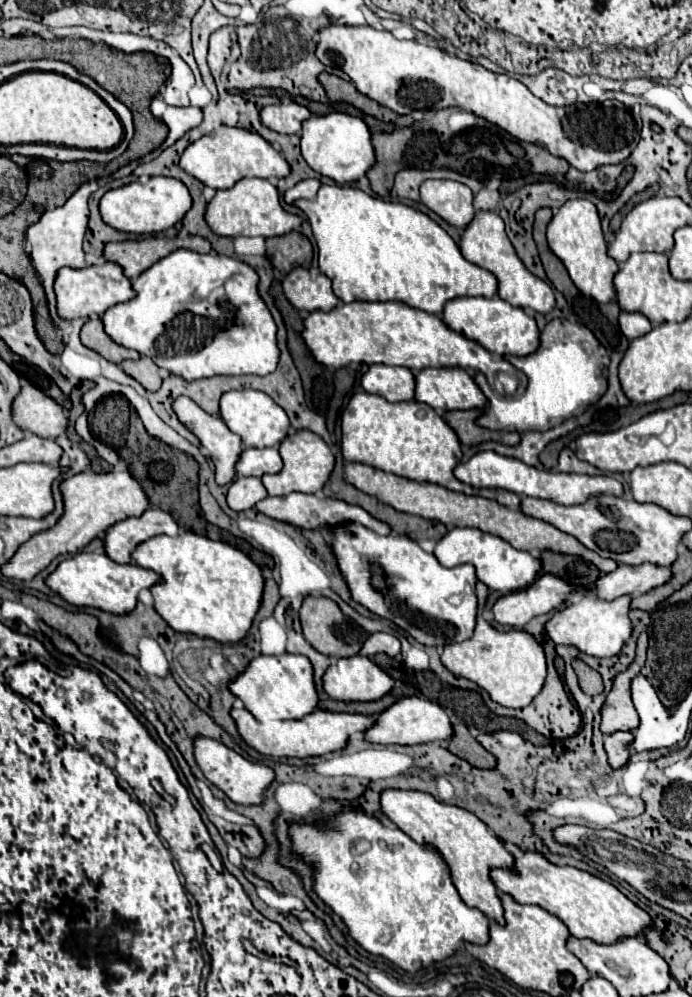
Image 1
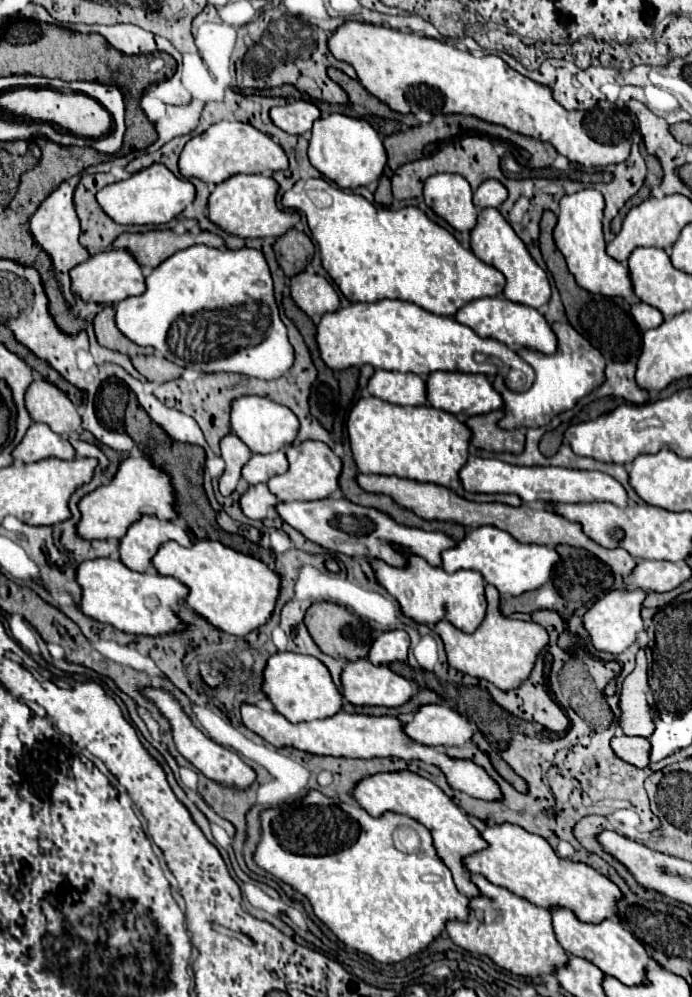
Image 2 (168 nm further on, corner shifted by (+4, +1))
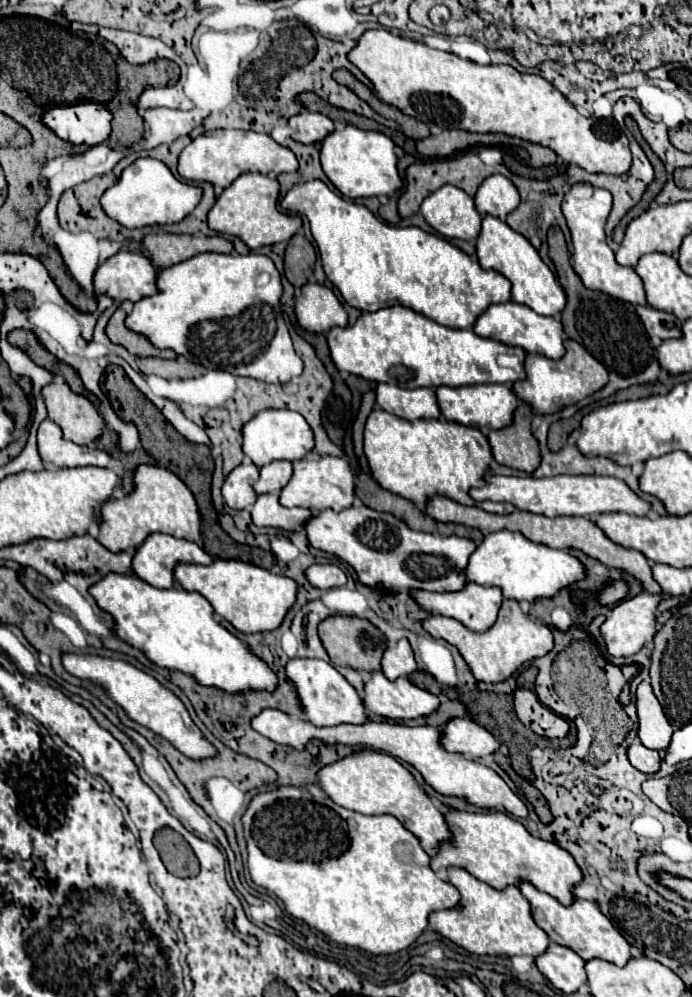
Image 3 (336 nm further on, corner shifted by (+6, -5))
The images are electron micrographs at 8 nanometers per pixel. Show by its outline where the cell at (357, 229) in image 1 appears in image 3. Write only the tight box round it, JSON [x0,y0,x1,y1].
[282,181,512,329]

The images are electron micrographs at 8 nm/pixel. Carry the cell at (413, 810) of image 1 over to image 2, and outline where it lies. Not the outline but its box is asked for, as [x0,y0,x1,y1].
[354,771,488,899]

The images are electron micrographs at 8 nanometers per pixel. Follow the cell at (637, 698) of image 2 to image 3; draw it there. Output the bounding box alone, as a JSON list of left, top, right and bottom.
[636,681,674,751]

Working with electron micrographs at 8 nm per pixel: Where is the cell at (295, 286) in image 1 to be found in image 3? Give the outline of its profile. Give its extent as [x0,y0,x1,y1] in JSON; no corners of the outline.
[296,283,348,333]

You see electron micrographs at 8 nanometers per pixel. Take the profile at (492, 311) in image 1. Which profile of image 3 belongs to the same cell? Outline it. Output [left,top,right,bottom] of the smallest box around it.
[474,301,564,359]

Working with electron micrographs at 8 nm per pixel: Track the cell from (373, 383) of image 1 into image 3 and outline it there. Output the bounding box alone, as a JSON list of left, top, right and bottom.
[376,383,440,421]

